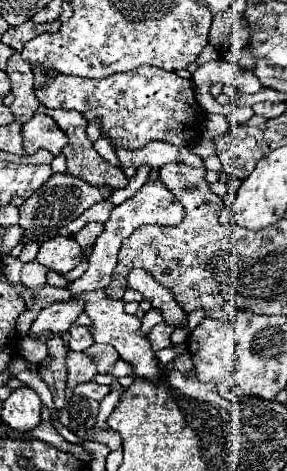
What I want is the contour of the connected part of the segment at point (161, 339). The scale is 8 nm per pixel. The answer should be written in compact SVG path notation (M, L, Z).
M168 323L156 325L156 327L150 331L150 335L148 335L148 339L150 339L150 343L152 343L152 349L158 351L158 349L162 349L162 347L168 347L171 342L171 334L176 327L178 327L178 325L168 325Z

